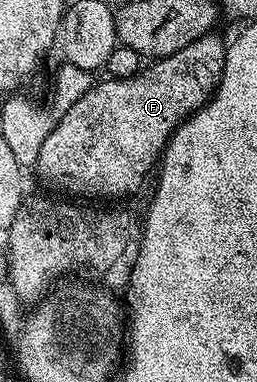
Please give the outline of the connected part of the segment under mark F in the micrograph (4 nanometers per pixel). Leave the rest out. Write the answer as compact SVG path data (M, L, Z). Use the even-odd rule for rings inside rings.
M218 35L201 37L172 55L151 60L147 69L146 66L139 68L131 77L110 77L94 83L86 94L63 111L55 129L44 139L33 168L52 188L58 189L59 194L78 189L87 193L119 192L126 195L126 189L143 188L150 168L152 173L159 164L175 129L202 108L218 90L226 62L226 47L227 42L221 41Z

